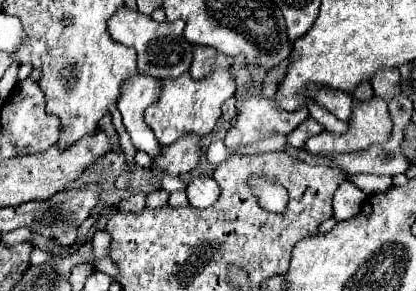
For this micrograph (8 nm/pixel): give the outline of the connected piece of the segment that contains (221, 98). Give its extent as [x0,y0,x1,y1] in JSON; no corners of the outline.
[146,70,236,146]

